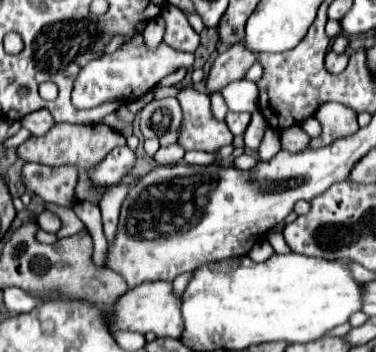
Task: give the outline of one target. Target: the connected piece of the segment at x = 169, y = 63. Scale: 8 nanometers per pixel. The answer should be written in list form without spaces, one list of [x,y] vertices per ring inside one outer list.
[[[136,35],[128,45],[122,45],[116,53],[94,59],[86,67],[82,67],[78,77],[82,77],[84,81],[84,109],[92,109],[114,97],[122,101],[134,101],[146,91],[150,91],[162,77],[170,75],[174,69],[190,67],[192,63],[194,63],[192,53],[174,51],[166,43],[162,43],[156,51],[148,51],[142,41],[142,35]]]

